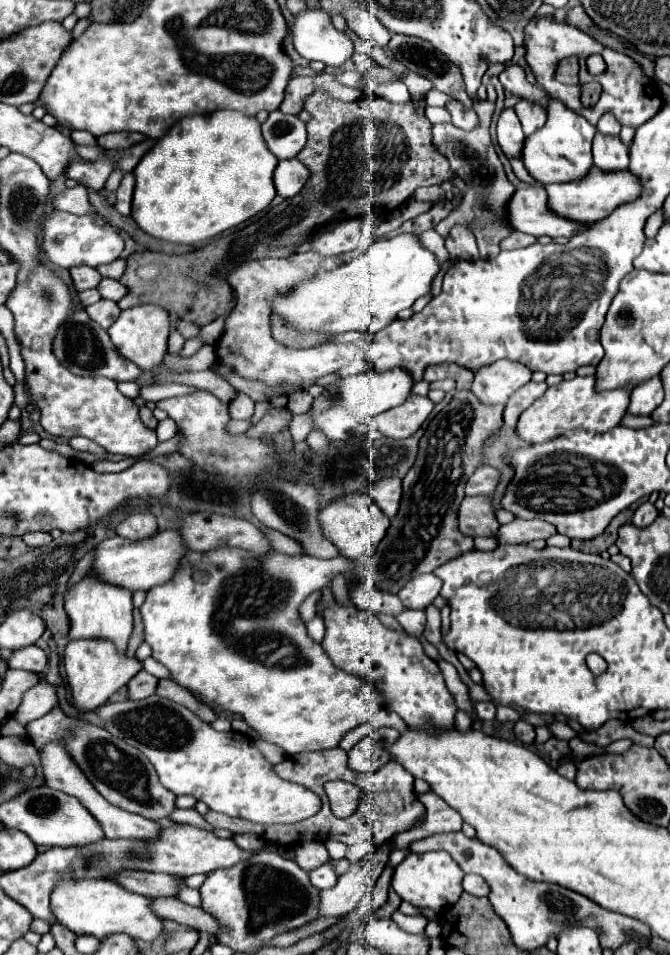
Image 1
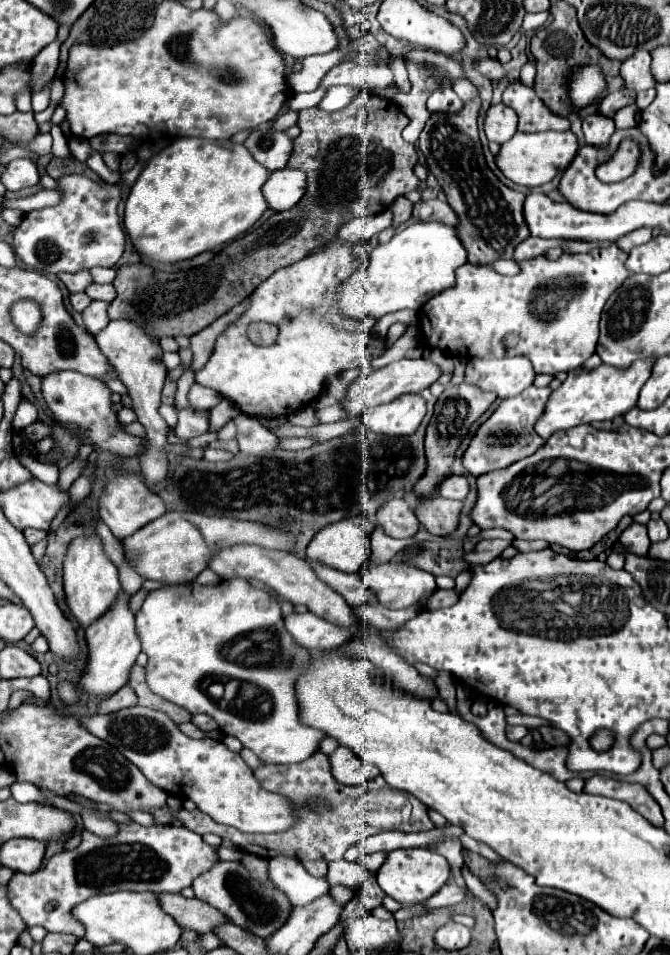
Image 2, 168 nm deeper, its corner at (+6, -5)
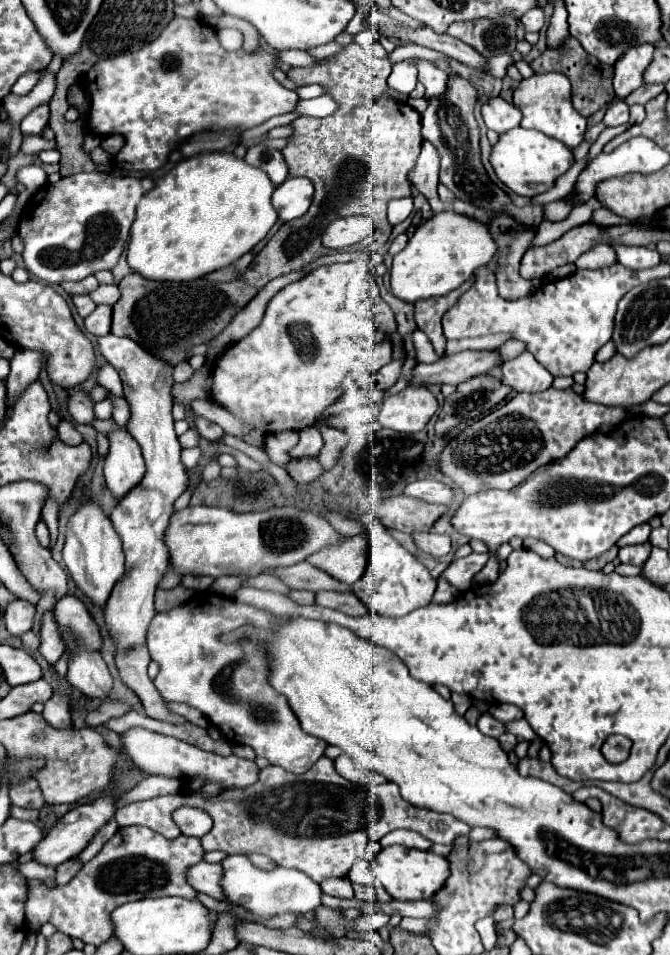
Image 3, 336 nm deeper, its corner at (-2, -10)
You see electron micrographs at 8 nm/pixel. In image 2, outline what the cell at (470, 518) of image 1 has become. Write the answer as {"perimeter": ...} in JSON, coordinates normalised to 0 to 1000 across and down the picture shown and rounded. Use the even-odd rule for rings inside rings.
{"perimeter":[[[639,523],[627,525],[621,529],[621,539],[627,548],[648,560],[675,560],[687,550],[687,537],[690,537],[693,525],[681,523]]]}

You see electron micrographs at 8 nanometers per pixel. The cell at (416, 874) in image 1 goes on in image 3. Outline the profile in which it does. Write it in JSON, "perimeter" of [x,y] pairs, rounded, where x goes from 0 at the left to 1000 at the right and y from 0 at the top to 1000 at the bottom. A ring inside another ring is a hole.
{"perimeter":[[[597,884],[570,888],[558,901],[552,901],[552,911],[561,917],[561,921],[576,930],[576,934],[591,942],[639,942],[654,934],[660,928],[660,921],[672,915],[666,909],[666,898],[654,896],[642,890],[621,890],[606,888]]]}

